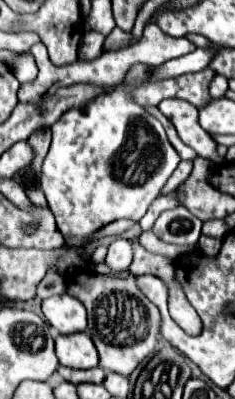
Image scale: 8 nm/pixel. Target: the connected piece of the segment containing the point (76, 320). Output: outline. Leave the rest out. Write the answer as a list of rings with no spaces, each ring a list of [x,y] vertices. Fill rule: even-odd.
[[[51,296],[43,300],[43,314],[47,322],[59,332],[59,334],[75,334],[85,332],[87,328],[87,312],[85,306],[69,296]]]

